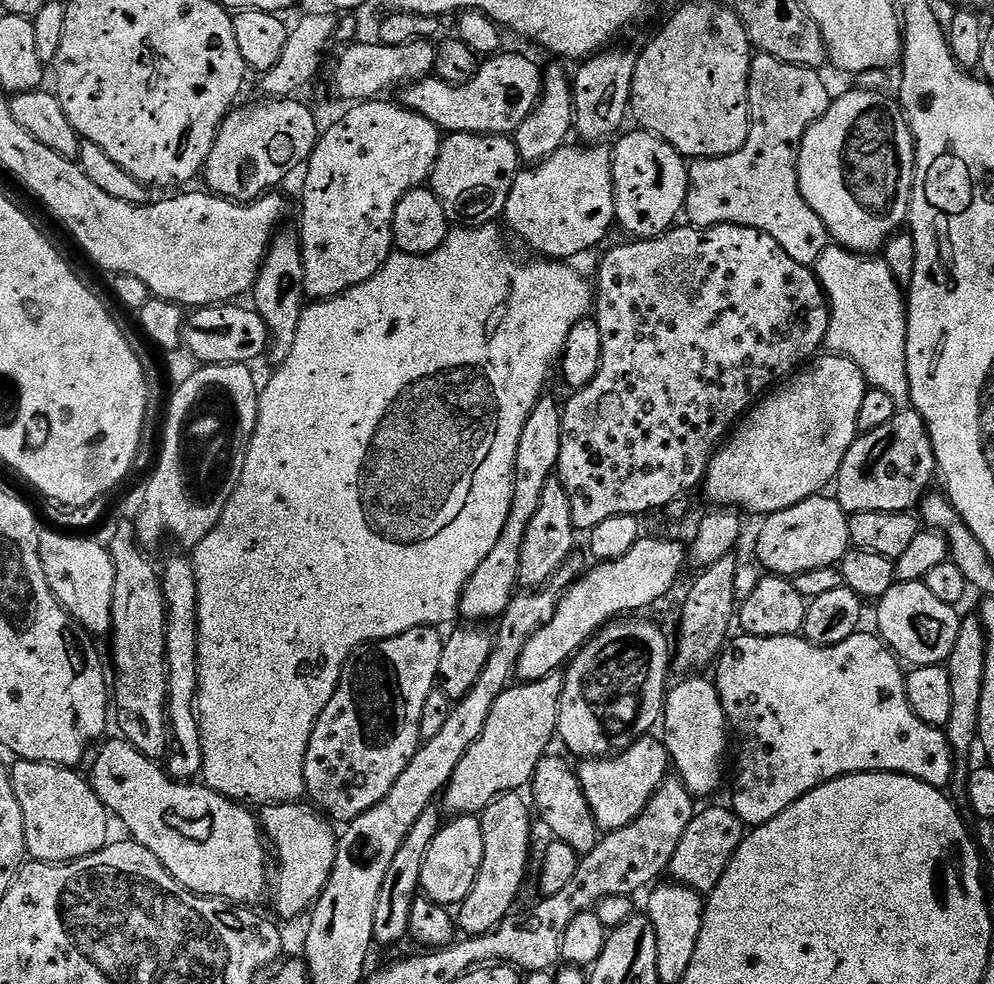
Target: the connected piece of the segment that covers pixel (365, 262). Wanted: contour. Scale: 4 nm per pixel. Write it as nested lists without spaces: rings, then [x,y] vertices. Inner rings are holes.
[[[377,98],[353,103],[349,108],[352,109],[341,120],[334,121],[328,129],[325,127],[321,131],[312,157],[306,162],[305,168],[308,169],[304,172],[304,205],[300,208],[298,231],[300,234],[300,253],[304,259],[304,291],[313,301],[329,300],[331,296],[340,296],[346,290],[350,290],[354,286],[366,282],[374,274],[378,274],[378,270],[388,261],[389,256],[394,251],[392,238],[394,210],[410,189],[421,187],[431,177],[432,167],[438,156],[442,139],[442,133],[439,128],[434,126],[434,122],[430,122],[424,116],[419,116],[418,113],[410,111],[409,108],[405,108],[399,103],[387,104],[384,98]]]

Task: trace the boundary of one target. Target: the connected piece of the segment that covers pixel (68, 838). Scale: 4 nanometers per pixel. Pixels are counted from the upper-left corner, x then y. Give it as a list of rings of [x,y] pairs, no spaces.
[[[17,759],[11,765],[12,785],[22,806],[24,829],[26,830],[26,852],[32,860],[47,860],[50,864],[62,864],[77,860],[83,856],[102,850],[110,842],[108,836],[108,807],[100,801],[98,794],[92,789],[91,783],[79,776],[79,771],[65,768],[59,764],[34,762],[33,760]]]

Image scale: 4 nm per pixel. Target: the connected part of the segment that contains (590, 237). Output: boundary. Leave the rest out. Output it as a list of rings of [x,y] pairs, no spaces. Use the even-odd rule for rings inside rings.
[[[604,146],[572,147],[562,147],[539,164],[517,172],[502,217],[503,223],[508,223],[507,231],[525,240],[536,251],[533,253],[561,262],[571,261],[571,256],[580,256],[590,251],[599,240],[606,239],[616,219],[611,151],[607,147],[604,149]]]

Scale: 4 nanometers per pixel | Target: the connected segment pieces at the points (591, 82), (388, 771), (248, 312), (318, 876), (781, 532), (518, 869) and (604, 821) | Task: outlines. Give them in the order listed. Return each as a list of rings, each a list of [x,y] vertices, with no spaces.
[[[609,46],[603,52],[588,57],[571,77],[574,132],[577,137],[580,135],[584,139],[581,141],[604,142],[607,136],[615,137],[625,127],[624,115],[626,117],[629,115],[632,103],[632,83],[637,53],[615,52],[614,49],[615,47]]]
[[[439,627],[406,630],[406,634],[381,640],[375,647],[368,646],[352,652],[344,664],[340,686],[334,698],[330,698],[326,710],[322,710],[314,726],[314,734],[310,734],[310,746],[306,750],[304,763],[304,787],[307,795],[313,796],[311,799],[333,821],[351,822],[366,810],[378,806],[378,802],[382,802],[382,798],[394,790],[394,782],[398,782],[402,770],[410,766],[410,758],[414,758],[422,743],[422,705],[426,703],[426,698],[430,698],[440,678],[438,661],[442,659],[445,641],[440,632]]]
[[[229,302],[195,309],[183,327],[183,347],[192,351],[203,364],[251,365],[270,348],[268,327],[251,307],[239,308],[239,303]]]
[[[308,802],[274,804],[265,807],[263,812],[263,831],[274,849],[275,859],[276,856],[280,859],[280,873],[274,876],[276,908],[284,916],[300,916],[304,911],[305,915],[328,887],[336,865],[337,829],[332,829],[333,825]]]
[[[831,495],[811,496],[781,512],[763,517],[756,536],[755,559],[771,575],[793,577],[806,570],[836,566],[850,551],[852,539],[848,529],[849,513]]]
[[[507,792],[479,813],[484,843],[482,866],[478,870],[478,878],[474,878],[470,894],[458,908],[458,928],[465,937],[493,932],[502,921],[509,919],[513,915],[512,907],[528,880],[534,812],[529,801],[522,797],[520,792]]]
[[[649,734],[634,742],[628,749],[614,756],[588,758],[579,765],[580,785],[590,802],[590,810],[596,819],[597,829],[613,832],[632,824],[642,814],[646,802],[660,788],[660,783],[669,775],[670,757],[663,739]]]

